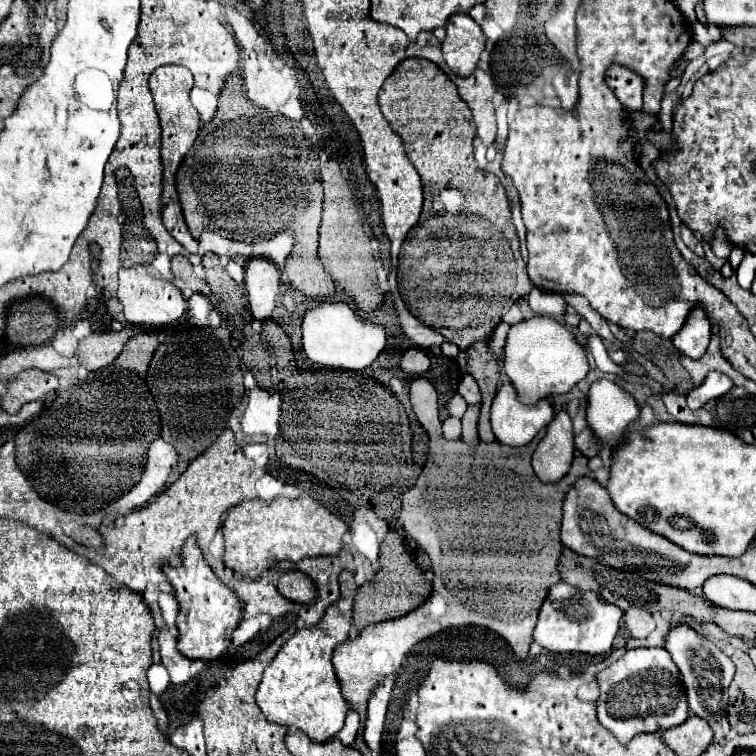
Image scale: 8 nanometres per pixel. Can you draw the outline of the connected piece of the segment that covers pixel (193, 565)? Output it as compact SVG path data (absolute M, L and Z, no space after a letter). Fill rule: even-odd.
M189 538L185 544L183 566L181 568L165 566L165 574L175 588L175 598L181 604L181 612L177 618L177 630L179 630L177 650L191 660L203 660L203 662L219 660L221 654L229 648L231 634L241 620L239 598L235 598L235 594L231 594L231 590L227 590L227 586L219 582L215 572L205 562L195 538Z

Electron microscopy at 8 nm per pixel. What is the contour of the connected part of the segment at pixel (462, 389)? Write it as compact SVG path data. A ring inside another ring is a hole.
M465 376L465 378L459 382L457 392L465 398L467 404L481 404L481 394L479 394L479 386L477 386L475 378Z

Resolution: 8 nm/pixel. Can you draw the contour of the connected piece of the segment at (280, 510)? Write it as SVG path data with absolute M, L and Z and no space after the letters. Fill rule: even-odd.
M277 498L271 504L263 500L247 500L231 510L221 524L225 536L225 566L251 580L279 560L299 562L307 556L335 556L341 550L341 538L349 526L313 498Z

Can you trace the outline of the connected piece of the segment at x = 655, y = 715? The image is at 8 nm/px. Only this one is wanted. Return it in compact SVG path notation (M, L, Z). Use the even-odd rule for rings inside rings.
M663 648L627 650L623 658L597 674L597 682L601 688L597 718L621 744L627 744L639 732L663 732L679 726L689 716L683 680L679 678L679 670L671 660L671 654Z

